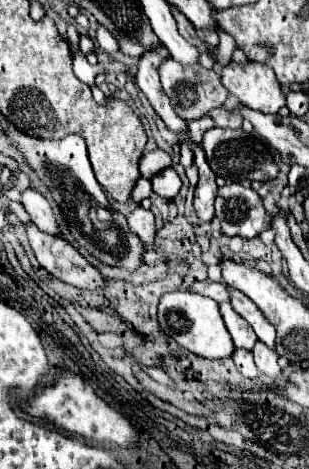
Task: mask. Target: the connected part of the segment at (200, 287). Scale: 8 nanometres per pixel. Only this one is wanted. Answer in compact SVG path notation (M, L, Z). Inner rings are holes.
M195 281L193 285L189 285L189 291L205 295L215 299L217 303L225 303L227 301L227 289L221 283L213 283L213 281Z

